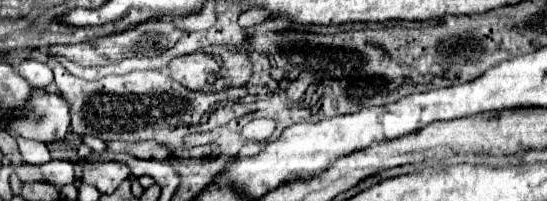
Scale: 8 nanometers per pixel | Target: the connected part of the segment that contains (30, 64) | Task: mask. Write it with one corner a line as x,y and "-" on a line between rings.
24,59
20,65
18,65
18,73
32,85
32,87
48,87
52,83
52,69
50,65
46,63
40,63
40,61
32,61
32,59

